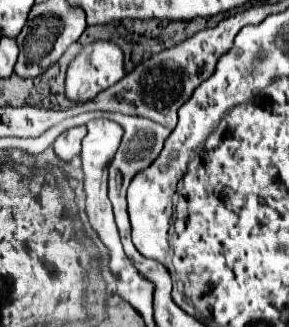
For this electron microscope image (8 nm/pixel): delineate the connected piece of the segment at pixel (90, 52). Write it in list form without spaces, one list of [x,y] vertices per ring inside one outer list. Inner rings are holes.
[[[97,40],[87,44],[75,60],[67,68],[67,82],[65,82],[65,94],[69,100],[75,102],[87,102],[93,100],[99,92],[107,90],[109,86],[117,84],[125,76],[125,62],[123,62],[123,52],[117,44],[109,40]]]

